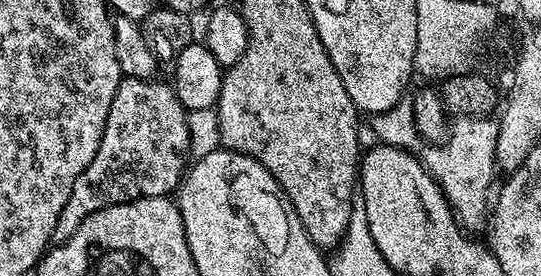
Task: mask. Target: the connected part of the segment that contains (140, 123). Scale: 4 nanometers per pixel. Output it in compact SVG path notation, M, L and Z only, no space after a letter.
M121 77L98 152L94 152L86 172L74 180L70 200L66 200L66 208L62 208L58 224L54 224L53 243L66 241L86 216L102 208L139 198L167 198L183 182L190 162L188 111L167 81L156 81Z

